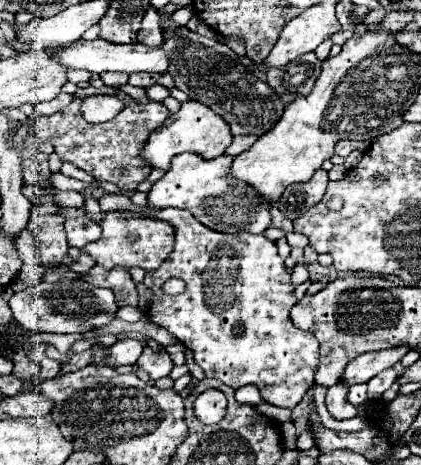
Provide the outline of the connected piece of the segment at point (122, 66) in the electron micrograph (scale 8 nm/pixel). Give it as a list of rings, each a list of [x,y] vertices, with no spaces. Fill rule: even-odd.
[[[78,40],[78,42],[72,42],[68,48],[54,50],[54,56],[70,68],[84,68],[84,70],[94,72],[94,74],[102,74],[102,72],[126,72],[126,74],[132,74],[132,72],[160,72],[160,74],[164,74],[164,72],[168,72],[168,56],[166,56],[162,46],[150,48],[150,46],[144,46],[144,44],[122,46],[122,44],[106,42],[106,40],[94,40],[94,42]]]

